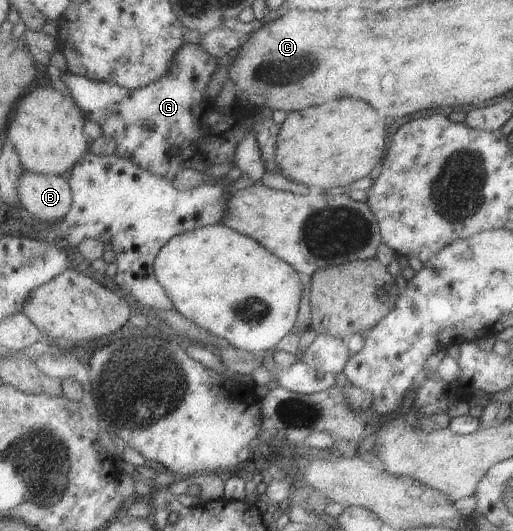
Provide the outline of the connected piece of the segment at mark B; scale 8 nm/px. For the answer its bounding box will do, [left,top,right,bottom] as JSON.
[19,171,73,226]

